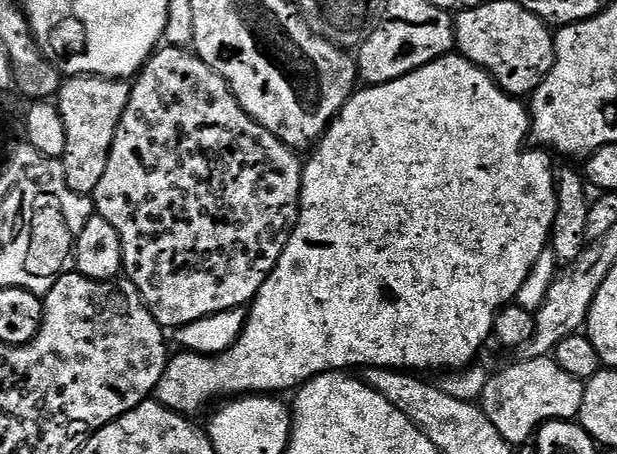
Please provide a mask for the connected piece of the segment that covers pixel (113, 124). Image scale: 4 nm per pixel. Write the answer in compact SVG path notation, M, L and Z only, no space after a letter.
M97 75L70 77L59 87L56 106L68 133L68 145L62 154L62 168L68 189L75 196L93 196L104 169L108 169L108 153L128 105L131 84L121 79L100 79Z

